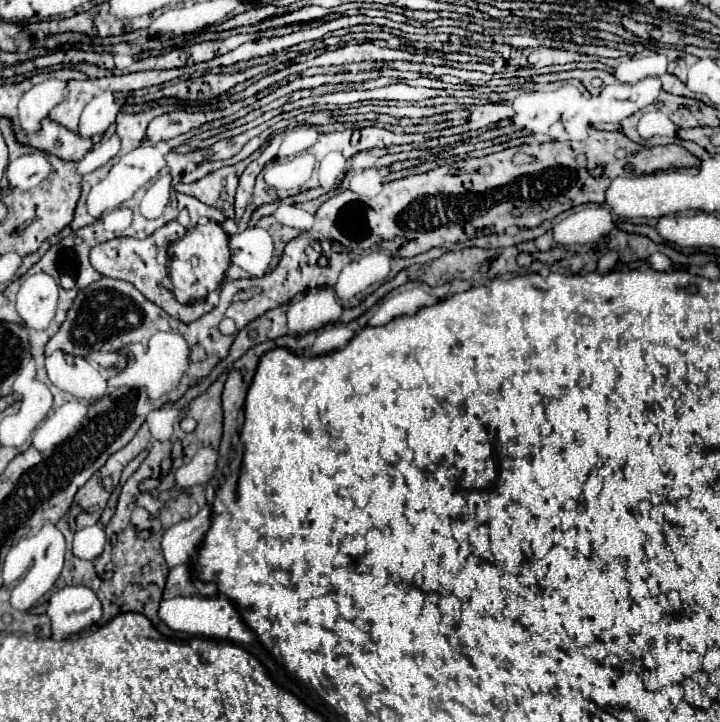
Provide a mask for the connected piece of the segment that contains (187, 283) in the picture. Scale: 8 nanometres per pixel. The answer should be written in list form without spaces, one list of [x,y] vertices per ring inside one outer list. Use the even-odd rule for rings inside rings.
[[[205,223],[195,225],[187,231],[187,235],[175,243],[169,245],[169,259],[171,259],[171,271],[169,277],[173,281],[173,295],[179,303],[197,303],[203,301],[211,291],[219,289],[219,285],[225,281],[225,273],[231,263],[231,251],[229,251],[229,237],[221,229],[219,223]]]

